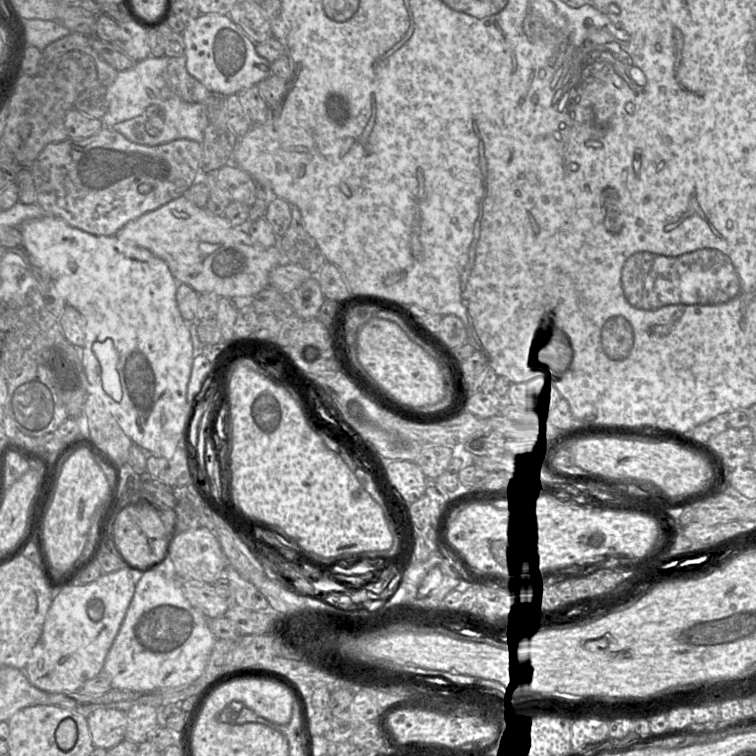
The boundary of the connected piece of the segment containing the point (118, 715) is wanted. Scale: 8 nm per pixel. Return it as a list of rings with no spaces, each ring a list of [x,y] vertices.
[[[98,708],[88,717],[94,747],[109,750],[126,739],[127,715],[115,708]]]

